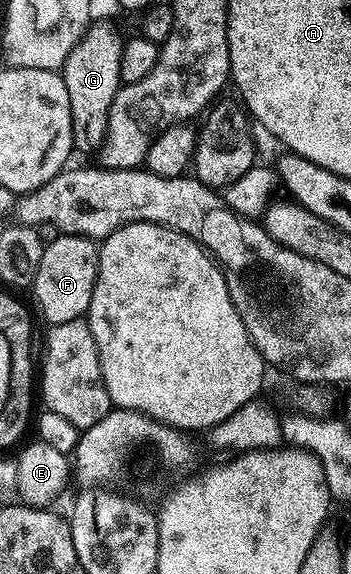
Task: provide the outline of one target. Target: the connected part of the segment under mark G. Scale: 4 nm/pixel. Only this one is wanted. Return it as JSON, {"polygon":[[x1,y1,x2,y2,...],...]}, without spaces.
{"polygon":[[92,21,81,40,69,52,61,75,68,88,69,107,72,112,74,149,83,154,94,155,107,141,109,112,113,96,117,96,121,85,121,52,124,39,119,38,111,22]]}

